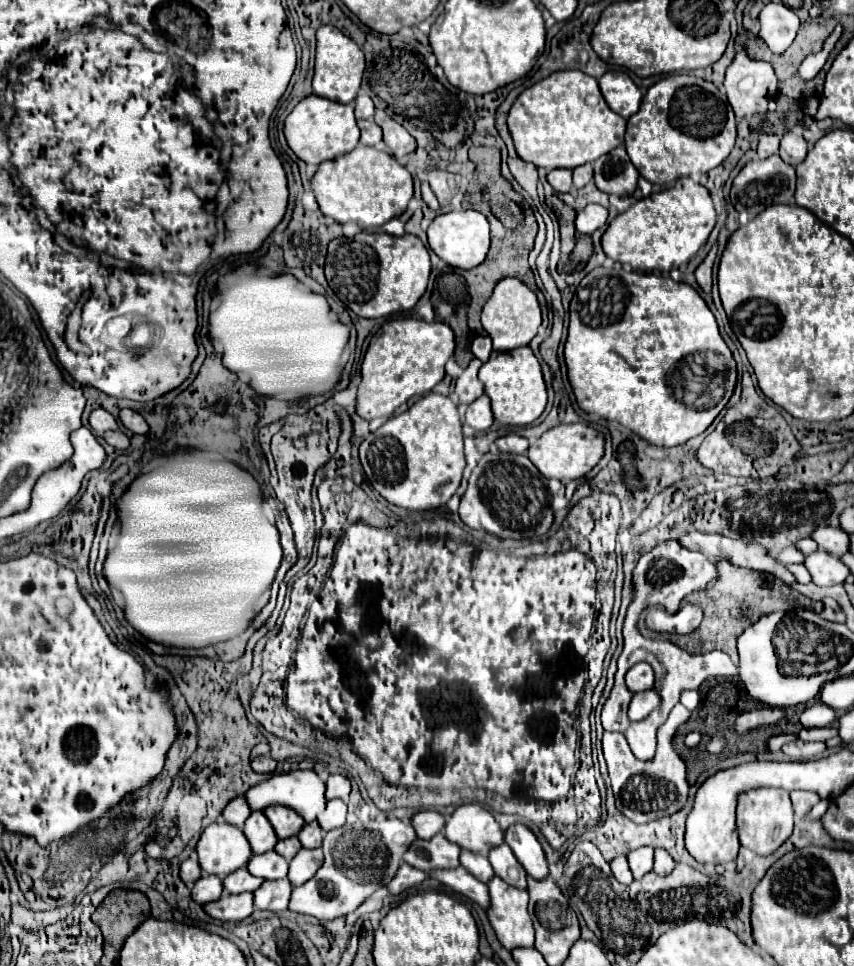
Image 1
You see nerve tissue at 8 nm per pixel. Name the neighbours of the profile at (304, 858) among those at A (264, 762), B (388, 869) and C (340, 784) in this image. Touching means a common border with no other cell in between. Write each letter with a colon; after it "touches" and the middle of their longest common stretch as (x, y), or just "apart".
A: apart
B: touches (316, 872)
C: apart

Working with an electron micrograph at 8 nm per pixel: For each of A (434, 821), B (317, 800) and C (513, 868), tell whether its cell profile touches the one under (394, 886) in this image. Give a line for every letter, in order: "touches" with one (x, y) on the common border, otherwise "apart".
A: apart
B: apart
C: apart

